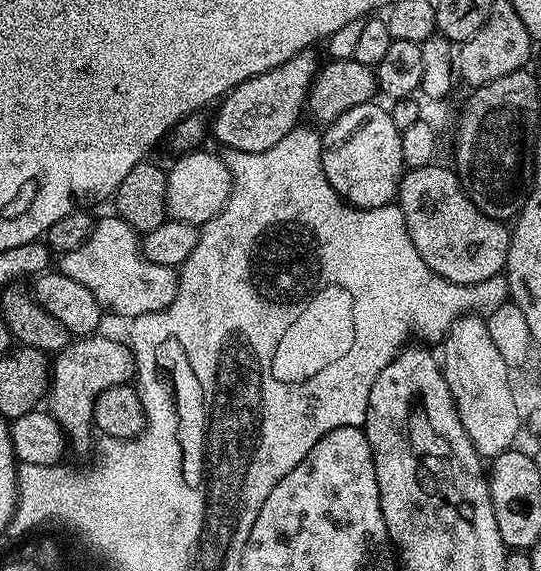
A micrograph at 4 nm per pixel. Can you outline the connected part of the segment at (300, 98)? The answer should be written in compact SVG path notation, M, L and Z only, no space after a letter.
M312 49L298 53L290 57L290 61L258 77L250 77L229 91L215 108L216 120L213 123L211 120L211 134L213 131L217 141L225 143L225 148L246 153L258 153L270 149L270 145L278 145L278 141L301 122L300 114L305 114L308 89L318 70L316 53Z

